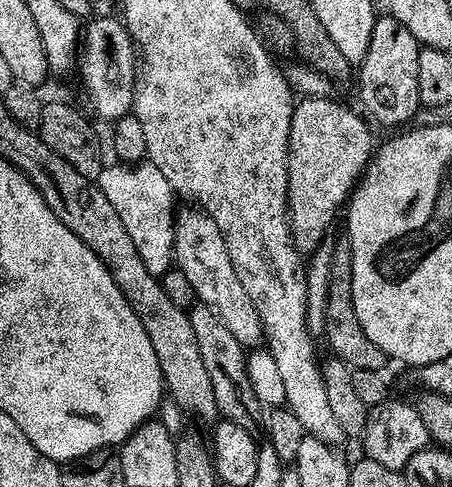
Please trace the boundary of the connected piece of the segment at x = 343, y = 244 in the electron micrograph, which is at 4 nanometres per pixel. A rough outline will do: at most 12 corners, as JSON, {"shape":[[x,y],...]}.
{"shape":[[334,241],[323,336],[354,370],[383,372],[389,358],[357,322],[353,258]]}

